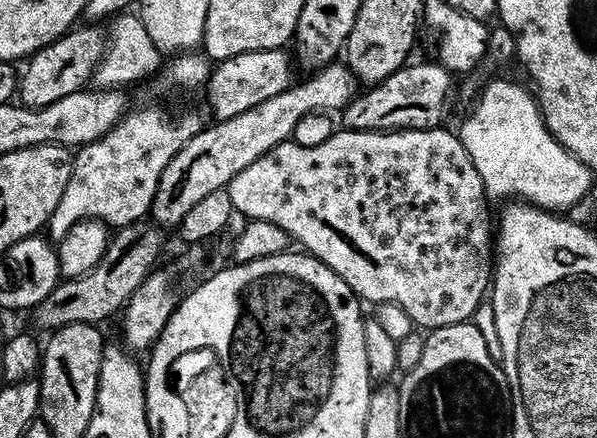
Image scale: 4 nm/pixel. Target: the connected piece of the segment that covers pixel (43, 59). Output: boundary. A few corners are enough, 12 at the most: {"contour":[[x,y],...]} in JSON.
{"contour":[[71,30],[25,63],[20,98],[38,110],[85,91],[107,51]]}

